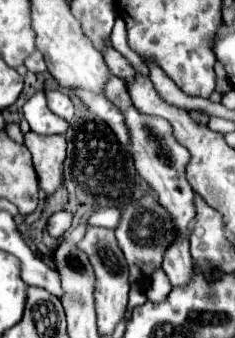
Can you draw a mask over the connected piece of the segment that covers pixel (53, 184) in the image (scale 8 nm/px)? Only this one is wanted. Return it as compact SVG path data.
M34 131L24 135L26 147L32 153L34 169L40 177L40 189L44 195L52 195L62 183L62 163L66 157L64 135L38 135Z

